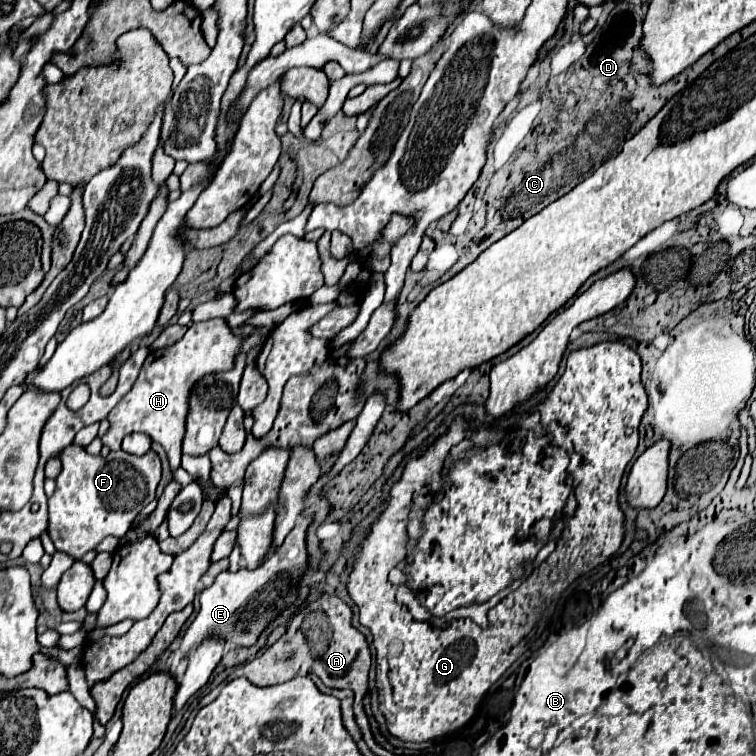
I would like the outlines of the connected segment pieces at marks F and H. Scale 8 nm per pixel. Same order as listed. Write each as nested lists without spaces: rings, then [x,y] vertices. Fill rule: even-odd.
[[[72,444],[62,450],[60,460],[62,472],[56,478],[56,492],[48,500],[48,534],[56,550],[68,552],[76,560],[94,550],[106,536],[120,538],[120,534],[126,534],[142,508],[156,498],[162,466],[154,450],[144,456],[118,450],[102,458],[90,456],[82,446]]]
[[[212,318],[206,322],[192,324],[184,338],[178,340],[174,346],[150,352],[132,390],[108,414],[110,430],[102,438],[102,444],[110,450],[116,450],[126,434],[144,432],[154,442],[162,444],[162,448],[168,454],[170,468],[176,470],[180,466],[182,438],[186,432],[186,414],[190,408],[190,394],[194,386],[208,374],[232,370],[244,340],[244,336],[236,336],[230,330],[224,318]]]

